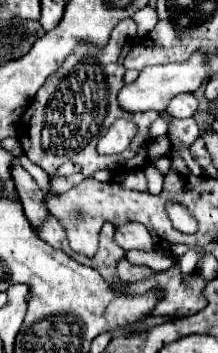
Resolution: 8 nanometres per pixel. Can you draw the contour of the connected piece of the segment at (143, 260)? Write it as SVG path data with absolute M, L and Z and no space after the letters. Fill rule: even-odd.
M156 248L152 252L140 252L140 250L128 250L126 252L126 258L132 262L132 264L146 264L150 268L156 268L156 270L168 270L174 266L174 254L164 248Z

